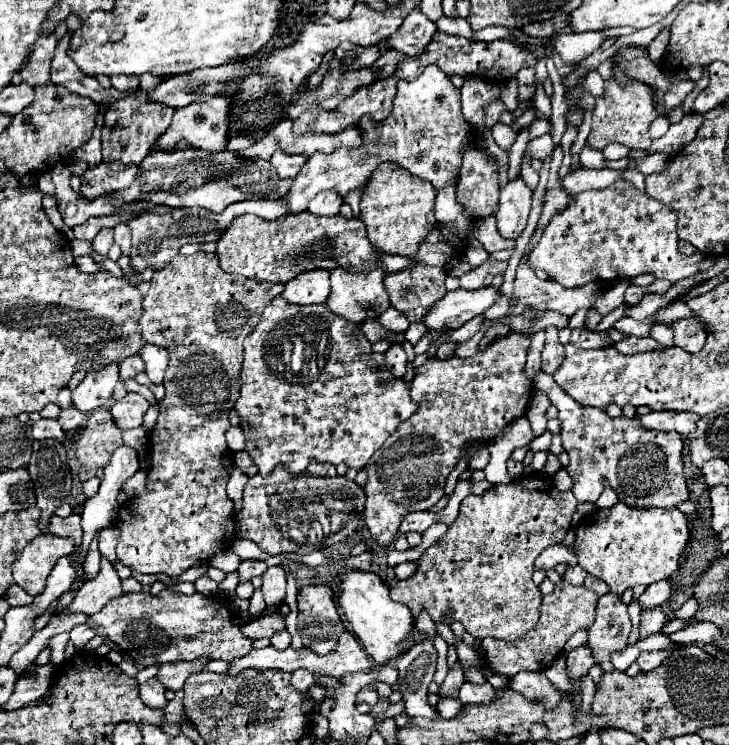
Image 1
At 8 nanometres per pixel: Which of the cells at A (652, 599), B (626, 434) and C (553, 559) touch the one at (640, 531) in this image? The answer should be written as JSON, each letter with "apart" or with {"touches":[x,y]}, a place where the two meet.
{"A":{"touches":[657,580]},"B":{"touches":[645,508]},"C":{"touches":[575,553]}}

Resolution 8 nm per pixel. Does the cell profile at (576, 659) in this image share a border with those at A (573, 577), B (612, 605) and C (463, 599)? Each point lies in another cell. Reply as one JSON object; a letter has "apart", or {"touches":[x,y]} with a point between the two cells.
{"A":"apart","B":{"touches":[591,652]},"C":"apart"}

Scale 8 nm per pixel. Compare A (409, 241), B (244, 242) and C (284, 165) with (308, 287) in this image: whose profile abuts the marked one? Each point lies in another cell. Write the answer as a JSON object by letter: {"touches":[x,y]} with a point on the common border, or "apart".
{"A":"apart","B":{"touches":[305,272]},"C":"apart"}

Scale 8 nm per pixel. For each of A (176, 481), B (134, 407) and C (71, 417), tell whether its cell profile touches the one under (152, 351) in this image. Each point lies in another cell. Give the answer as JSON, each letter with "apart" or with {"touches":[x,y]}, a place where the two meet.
{"A":{"touches":[168,359]},"B":"apart","C":"apart"}

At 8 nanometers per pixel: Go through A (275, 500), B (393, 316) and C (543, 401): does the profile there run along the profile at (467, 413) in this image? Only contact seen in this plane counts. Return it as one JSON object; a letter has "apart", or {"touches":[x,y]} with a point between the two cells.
{"A":{"touches":[364,503]},"B":"apart","C":{"touches":[529,400]}}

